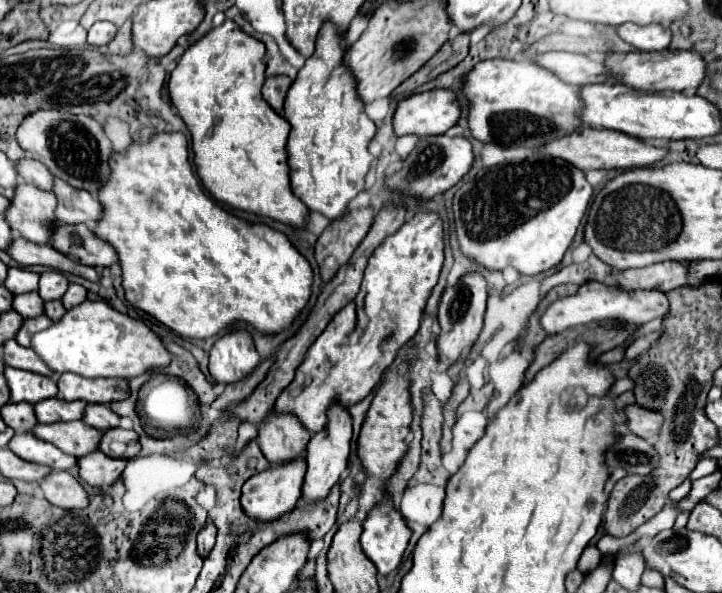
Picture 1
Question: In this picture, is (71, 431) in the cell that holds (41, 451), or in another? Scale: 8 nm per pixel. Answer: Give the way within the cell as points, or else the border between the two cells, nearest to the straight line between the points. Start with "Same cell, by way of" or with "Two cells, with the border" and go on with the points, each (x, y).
Two cells, with the border (30, 431), (40, 440), (54, 444), (61, 451), (71, 454), (77, 459)

